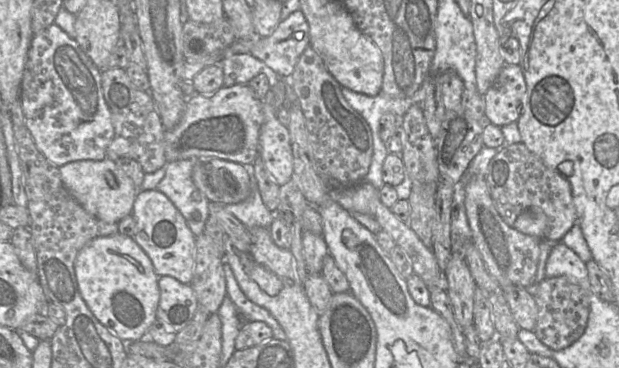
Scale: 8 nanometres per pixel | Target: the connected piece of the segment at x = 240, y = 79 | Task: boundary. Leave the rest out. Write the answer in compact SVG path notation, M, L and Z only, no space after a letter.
M246 53L229 55L220 62L220 65L223 68L223 86L225 87L248 84L260 73L264 73L268 77L270 87L281 79L264 62Z

